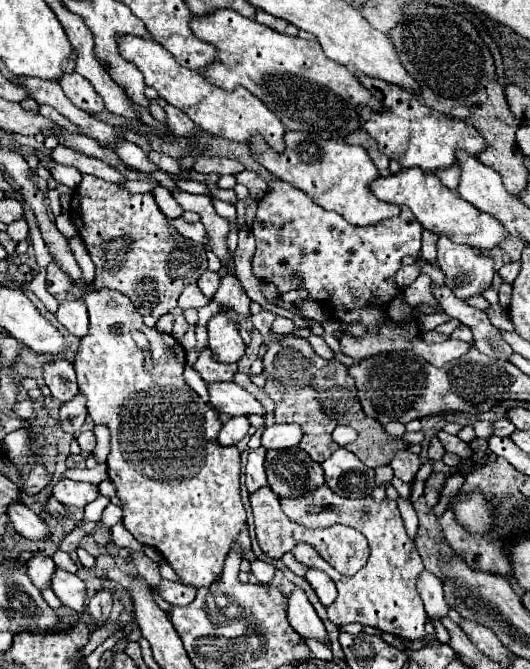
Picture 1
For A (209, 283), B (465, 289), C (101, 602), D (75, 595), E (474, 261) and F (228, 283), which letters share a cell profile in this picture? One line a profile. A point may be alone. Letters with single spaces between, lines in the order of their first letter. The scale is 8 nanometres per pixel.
A
B E
C
D
F

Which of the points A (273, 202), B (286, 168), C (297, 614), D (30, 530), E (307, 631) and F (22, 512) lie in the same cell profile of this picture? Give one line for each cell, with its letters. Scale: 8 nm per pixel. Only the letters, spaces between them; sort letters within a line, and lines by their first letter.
A
B
C E
D F

